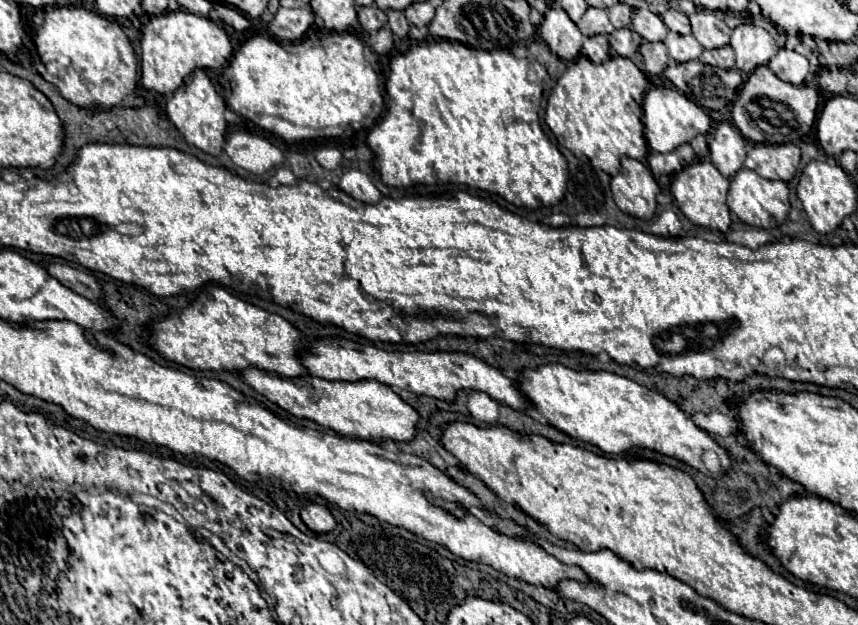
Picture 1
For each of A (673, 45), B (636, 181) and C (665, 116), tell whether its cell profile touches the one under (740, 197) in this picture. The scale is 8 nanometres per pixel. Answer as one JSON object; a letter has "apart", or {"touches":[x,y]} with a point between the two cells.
{"A":"apart","B":"apart","C":"apart"}

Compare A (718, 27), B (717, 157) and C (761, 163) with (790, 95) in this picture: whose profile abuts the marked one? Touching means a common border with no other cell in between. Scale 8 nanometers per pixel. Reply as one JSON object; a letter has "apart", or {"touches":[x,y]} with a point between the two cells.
{"A":"apart","B":{"touches":[739,131]},"C":{"touches":[774,143]}}

